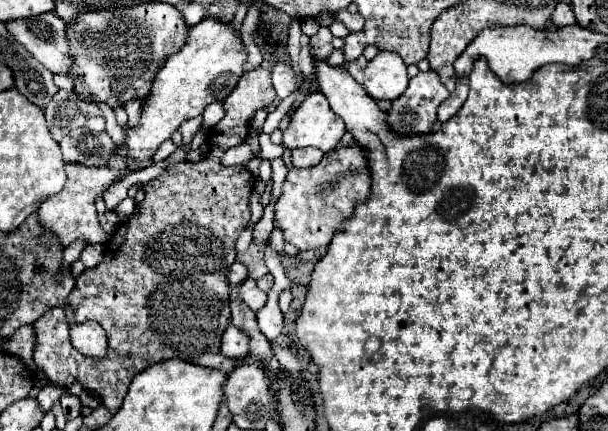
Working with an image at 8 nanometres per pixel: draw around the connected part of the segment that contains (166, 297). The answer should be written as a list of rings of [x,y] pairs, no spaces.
[[[263,67],[245,73],[229,99],[225,99],[227,115],[209,131],[209,155],[199,163],[173,163],[159,177],[145,183],[143,203],[137,207],[137,213],[127,223],[117,227],[111,241],[105,245],[107,251],[103,261],[93,269],[85,269],[77,277],[77,285],[69,293],[67,305],[74,310],[76,323],[93,319],[105,329],[109,347],[103,359],[85,357],[77,349],[73,349],[73,345],[69,343],[70,324],[65,317],[67,307],[53,307],[33,323],[37,339],[33,359],[35,365],[45,371],[51,383],[59,383],[67,389],[77,379],[87,391],[93,391],[97,397],[101,397],[101,403],[109,409],[111,415],[115,415],[127,395],[133,377],[153,363],[177,357],[201,367],[221,369],[225,373],[241,365],[241,359],[221,357],[221,335],[231,319],[231,287],[227,275],[237,255],[235,241],[251,219],[249,195],[253,191],[253,175],[241,165],[223,167],[219,161],[225,149],[231,149],[247,139],[251,131],[249,121],[253,119],[255,111],[269,107],[273,101],[275,89],[271,85],[271,73]]]

